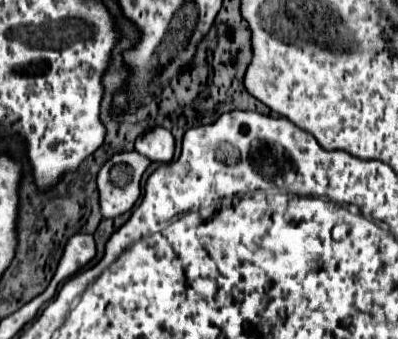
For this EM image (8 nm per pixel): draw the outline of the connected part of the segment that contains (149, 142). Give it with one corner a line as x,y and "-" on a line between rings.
156,127
136,139
136,151
150,161
170,163
174,157
174,137
168,129

